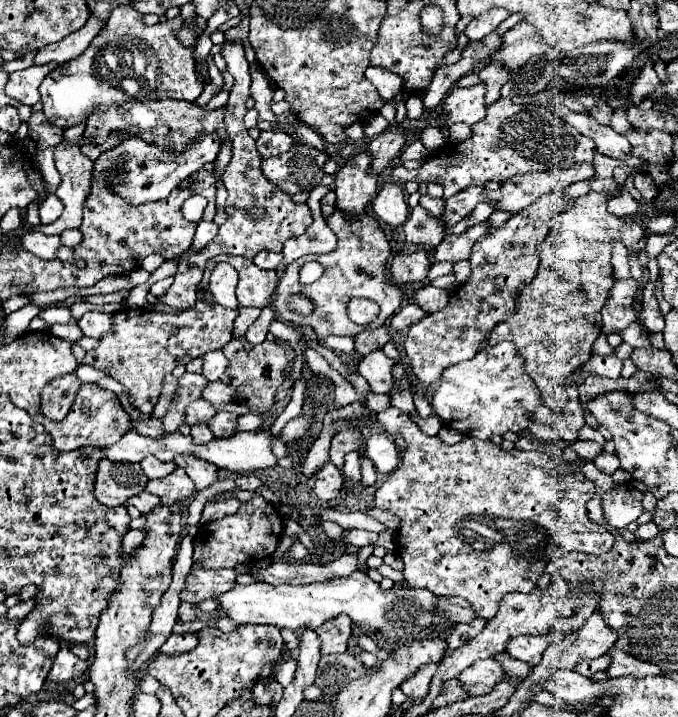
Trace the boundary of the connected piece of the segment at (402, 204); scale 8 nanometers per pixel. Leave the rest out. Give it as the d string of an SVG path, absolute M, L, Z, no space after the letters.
M384 184L378 196L372 200L372 210L392 228L402 226L410 214L404 192L398 184Z

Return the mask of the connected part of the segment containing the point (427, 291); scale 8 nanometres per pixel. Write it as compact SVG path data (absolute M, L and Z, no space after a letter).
M424 286L416 292L416 298L414 302L424 308L428 314L436 312L436 310L442 310L446 304L448 304L448 296L450 292L448 290L442 290L442 288L434 288L434 286Z

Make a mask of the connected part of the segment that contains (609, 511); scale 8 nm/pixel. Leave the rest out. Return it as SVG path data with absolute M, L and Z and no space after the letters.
M630 486L612 488L602 498L604 508L604 520L614 528L624 528L630 522L634 522L642 512L642 492Z

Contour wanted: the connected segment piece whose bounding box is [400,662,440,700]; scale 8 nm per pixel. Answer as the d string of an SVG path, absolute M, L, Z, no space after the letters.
M432 662L428 666L422 666L420 670L416 670L416 674L412 678L406 678L400 688L402 692L410 698L410 700L420 700L424 698L424 694L428 694L428 686L430 686L430 680L432 676L436 674L440 662Z

